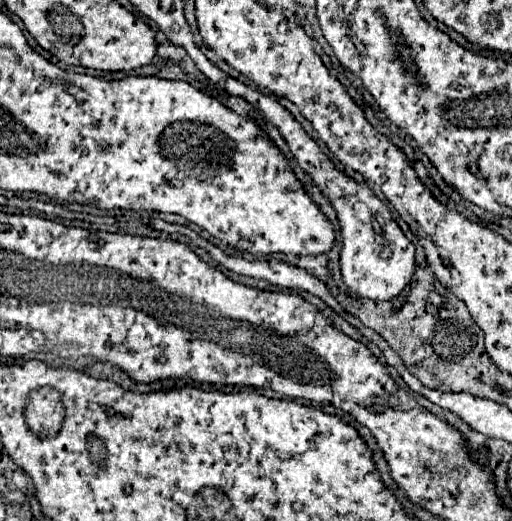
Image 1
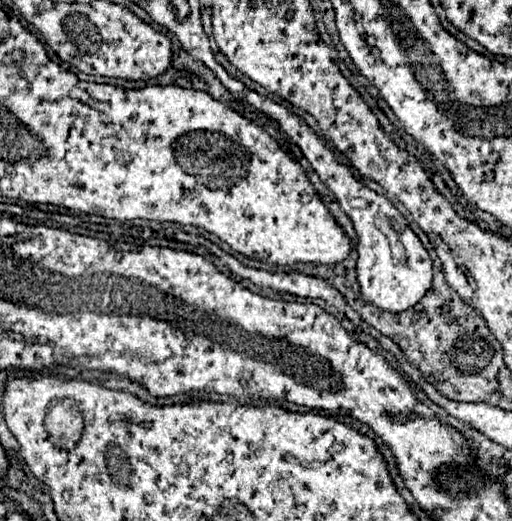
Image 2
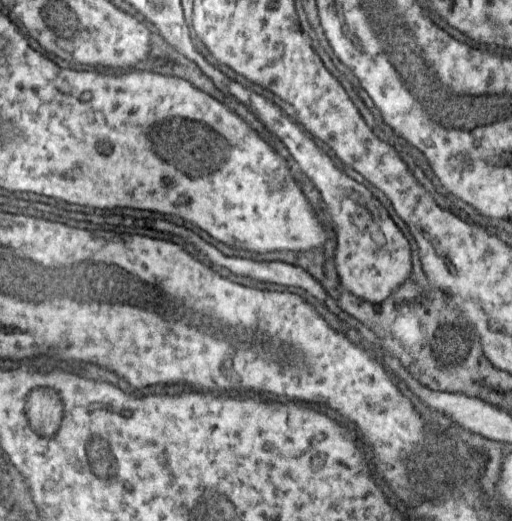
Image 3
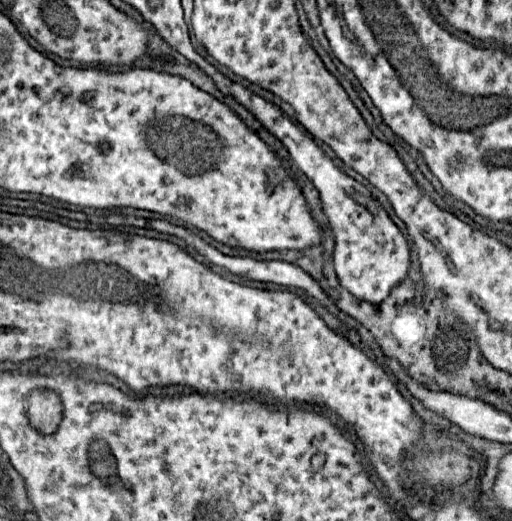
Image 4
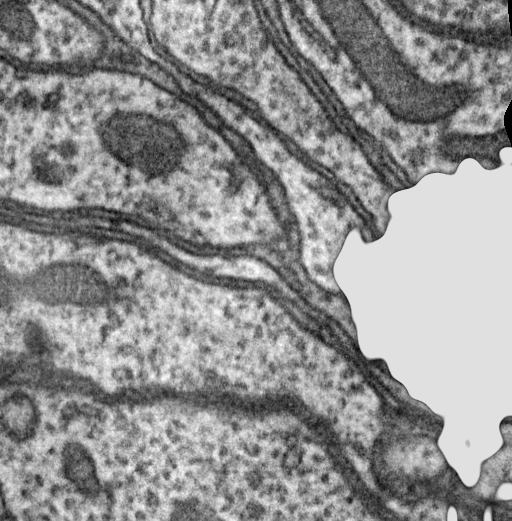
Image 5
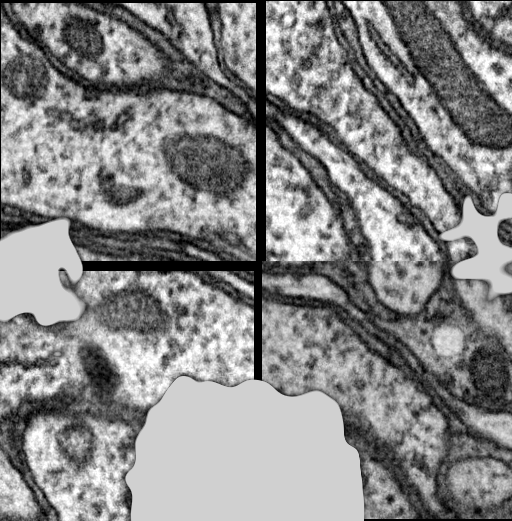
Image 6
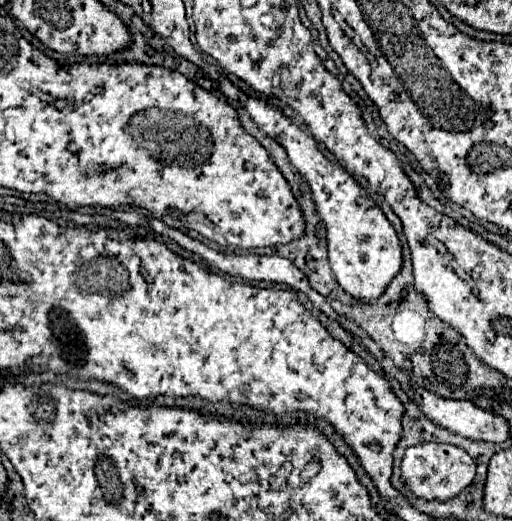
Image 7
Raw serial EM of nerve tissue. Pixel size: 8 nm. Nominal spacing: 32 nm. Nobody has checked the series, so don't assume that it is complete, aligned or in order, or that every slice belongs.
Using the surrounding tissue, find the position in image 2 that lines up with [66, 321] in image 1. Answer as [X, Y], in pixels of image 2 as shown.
[86, 332]

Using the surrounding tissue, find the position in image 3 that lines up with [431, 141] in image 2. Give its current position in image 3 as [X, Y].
[412, 130]

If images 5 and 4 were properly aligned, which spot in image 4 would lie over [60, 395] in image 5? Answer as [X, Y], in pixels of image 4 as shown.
[87, 391]

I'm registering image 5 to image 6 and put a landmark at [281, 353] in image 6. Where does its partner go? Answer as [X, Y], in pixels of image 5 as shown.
[212, 334]

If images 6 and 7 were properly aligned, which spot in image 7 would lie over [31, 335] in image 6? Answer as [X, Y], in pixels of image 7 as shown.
[0, 301]

